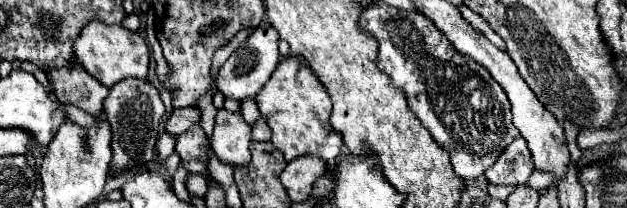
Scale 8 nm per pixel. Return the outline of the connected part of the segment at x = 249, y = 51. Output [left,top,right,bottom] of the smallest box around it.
[217,21,281,99]

